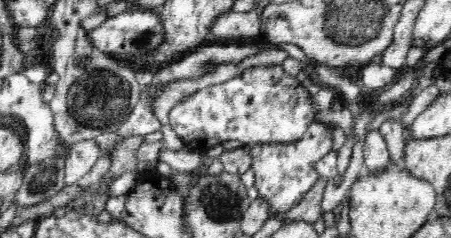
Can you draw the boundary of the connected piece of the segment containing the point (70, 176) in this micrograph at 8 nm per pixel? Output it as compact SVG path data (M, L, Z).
M95 139L76 142L69 149L65 161L65 185L76 184L78 179L91 170L100 156L100 148Z

